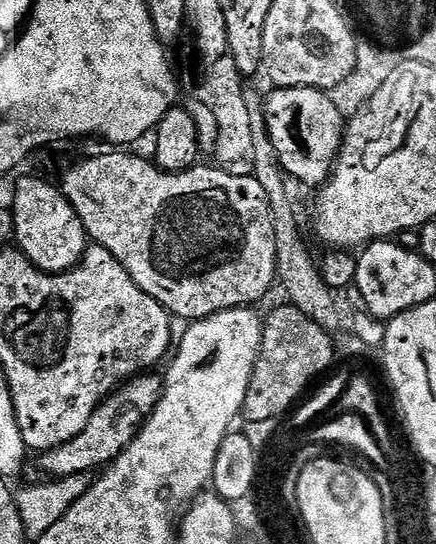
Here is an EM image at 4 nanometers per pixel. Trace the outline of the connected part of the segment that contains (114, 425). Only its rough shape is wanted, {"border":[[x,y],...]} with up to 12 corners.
{"border":[[144,371],[69,443],[40,452],[51,479],[94,474],[133,443],[163,394]]}

